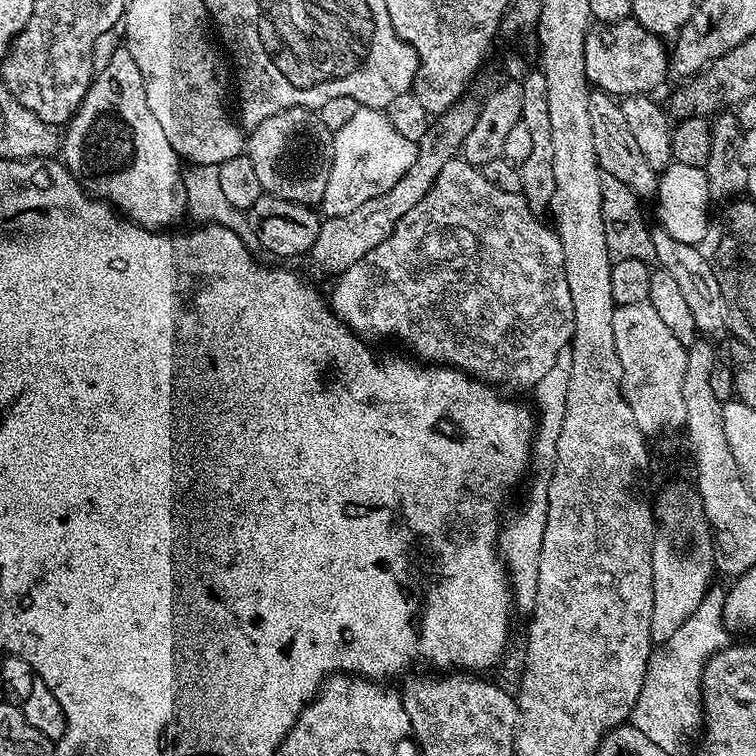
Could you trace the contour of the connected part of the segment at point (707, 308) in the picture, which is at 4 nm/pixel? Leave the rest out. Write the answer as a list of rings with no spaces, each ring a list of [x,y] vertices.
[[[661,226],[653,229],[651,241],[654,242],[655,261],[659,267],[666,270],[666,274],[671,274],[676,279],[688,309],[694,313],[694,326],[697,333],[708,338],[712,338],[715,332],[723,333],[728,327],[726,298],[718,286],[713,261],[709,257],[707,260],[697,245],[672,238]]]

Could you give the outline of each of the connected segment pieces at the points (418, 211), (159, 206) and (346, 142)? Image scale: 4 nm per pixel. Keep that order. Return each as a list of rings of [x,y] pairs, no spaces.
[[[463,158],[446,162],[446,166],[442,166],[439,171],[438,178],[434,178],[434,184],[430,186],[426,196],[414,206],[414,210],[410,210],[410,214],[406,214],[398,222],[390,238],[386,238],[382,246],[374,246],[374,250],[354,262],[354,266],[339,273],[337,280],[340,281],[337,282],[332,296],[330,295],[332,313],[361,338],[397,336],[402,343],[412,347],[411,355],[417,361],[458,368],[476,380],[501,389],[535,389],[536,384],[542,382],[542,377],[554,367],[554,362],[558,362],[558,354],[562,354],[562,350],[571,345],[574,334],[574,302],[570,302],[570,286],[566,286],[562,242],[555,231],[547,223],[544,225],[540,219],[520,192],[498,190],[498,186],[485,178],[477,165],[470,164]]]
[[[126,46],[114,49],[109,54],[108,61],[101,68],[99,65],[86,98],[63,129],[62,163],[70,170],[70,174],[74,174],[74,178],[93,200],[103,201],[135,224],[153,230],[168,230],[176,226],[172,224],[185,219],[188,203],[182,161],[174,146],[170,146],[158,118],[154,118],[150,111],[150,102],[146,102],[146,86],[142,82],[142,73],[138,71],[138,62],[134,62]]]
[[[361,108],[342,130],[332,138],[332,165],[330,178],[326,178],[326,194],[320,199],[319,207],[325,217],[345,216],[350,210],[386,194],[410,166],[414,166],[417,141],[402,138],[388,118],[387,111],[378,108]]]

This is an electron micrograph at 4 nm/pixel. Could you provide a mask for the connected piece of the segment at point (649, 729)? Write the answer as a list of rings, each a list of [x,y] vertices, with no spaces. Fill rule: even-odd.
[[[709,587],[702,602],[694,610],[694,614],[690,614],[690,618],[686,618],[686,622],[682,622],[678,626],[678,630],[667,633],[665,640],[668,641],[665,644],[657,643],[653,647],[652,656],[646,666],[646,678],[642,682],[642,690],[638,694],[638,702],[634,702],[634,710],[630,717],[632,727],[642,730],[642,734],[646,734],[646,738],[650,738],[650,742],[662,746],[662,750],[666,750],[670,754],[682,751],[688,736],[694,735],[695,732],[697,735],[702,724],[700,679],[704,673],[704,667],[718,649],[726,648],[730,643],[730,637],[728,637],[730,630],[724,625],[725,589],[716,587]]]

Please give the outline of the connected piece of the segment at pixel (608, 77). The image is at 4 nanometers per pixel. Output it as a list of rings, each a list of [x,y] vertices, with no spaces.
[[[633,18],[589,27],[584,35],[584,66],[589,85],[613,98],[655,93],[664,75],[667,77],[670,72],[670,52],[663,42]]]

